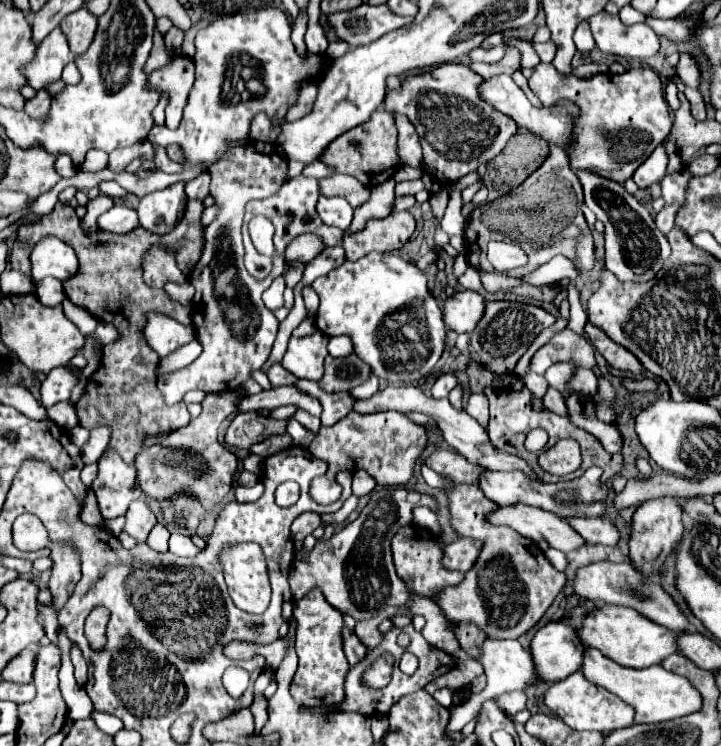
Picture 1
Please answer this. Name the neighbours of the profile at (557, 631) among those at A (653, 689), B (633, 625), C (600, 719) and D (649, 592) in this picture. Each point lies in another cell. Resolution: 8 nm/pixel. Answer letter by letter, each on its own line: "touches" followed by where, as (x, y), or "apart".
A: touches (582, 658)
B: touches (579, 626)
C: touches (567, 676)
D: touches (591, 601)

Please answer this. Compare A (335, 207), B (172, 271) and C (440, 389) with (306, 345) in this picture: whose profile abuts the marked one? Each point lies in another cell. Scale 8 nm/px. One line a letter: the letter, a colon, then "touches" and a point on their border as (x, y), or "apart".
A: apart
B: apart
C: apart

